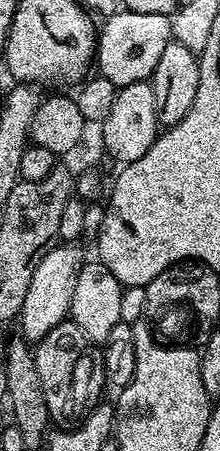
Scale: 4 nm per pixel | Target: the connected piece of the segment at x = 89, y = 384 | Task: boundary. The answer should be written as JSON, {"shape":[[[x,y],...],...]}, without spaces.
{"shape":[[[70,321],[56,327],[34,344],[35,364],[41,377],[41,389],[45,393],[51,423],[70,429],[83,422],[96,407],[100,406],[105,388],[103,357],[96,344],[91,343]]]}

